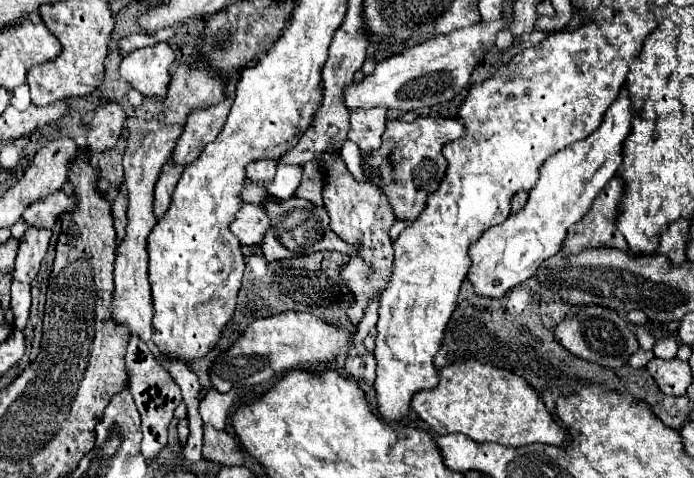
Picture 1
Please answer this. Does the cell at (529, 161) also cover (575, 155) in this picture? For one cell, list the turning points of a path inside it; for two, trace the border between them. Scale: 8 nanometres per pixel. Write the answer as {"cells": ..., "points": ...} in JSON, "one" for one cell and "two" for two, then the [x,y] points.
{"cells":"two","points":[[529,191],[536,185],[539,178],[537,169],[540,169],[540,166],[547,162],[548,158],[587,138],[598,129],[600,124]]}

